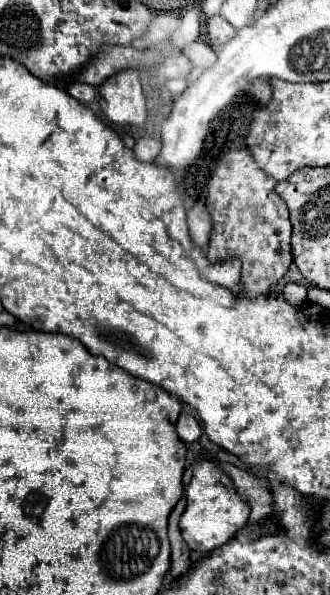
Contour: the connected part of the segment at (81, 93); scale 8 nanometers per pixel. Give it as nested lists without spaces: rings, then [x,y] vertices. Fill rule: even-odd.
[[[73,82],[73,84],[67,88],[67,92],[69,92],[73,98],[77,98],[79,102],[87,104],[87,102],[91,102],[91,100],[95,98],[95,94],[97,94],[97,88],[95,88],[95,86],[89,86],[89,84]]]

